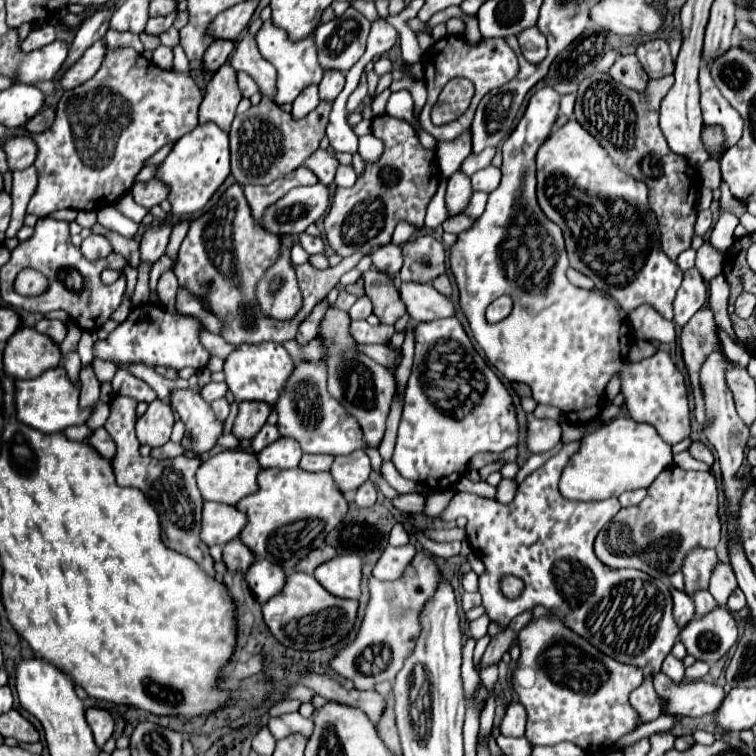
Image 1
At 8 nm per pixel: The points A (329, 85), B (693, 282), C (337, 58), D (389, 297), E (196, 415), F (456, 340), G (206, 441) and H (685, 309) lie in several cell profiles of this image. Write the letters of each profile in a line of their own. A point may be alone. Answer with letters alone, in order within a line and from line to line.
A
B H
C
D
E G
F

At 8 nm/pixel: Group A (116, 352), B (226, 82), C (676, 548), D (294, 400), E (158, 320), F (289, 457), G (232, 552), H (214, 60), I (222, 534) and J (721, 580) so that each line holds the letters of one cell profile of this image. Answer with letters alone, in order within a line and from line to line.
A E
B
C
D
F
G
H
I
J

